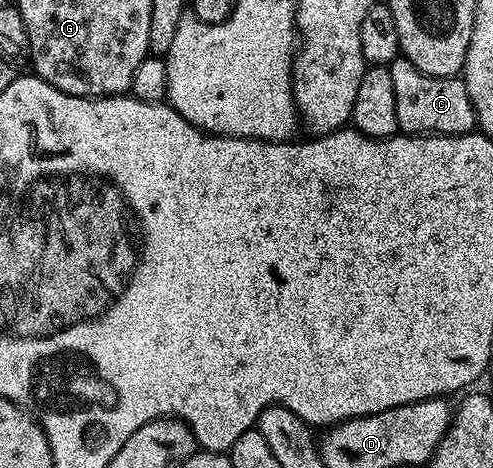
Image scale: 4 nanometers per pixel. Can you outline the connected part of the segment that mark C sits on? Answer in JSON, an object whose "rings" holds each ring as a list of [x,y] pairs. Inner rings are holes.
{"rings":[[[398,55],[388,66],[391,83],[395,83],[395,115],[397,127],[405,135],[456,135],[472,133],[477,125],[475,107],[471,103],[471,95],[467,95],[467,87],[460,76],[436,77],[419,71],[403,55]]]}

